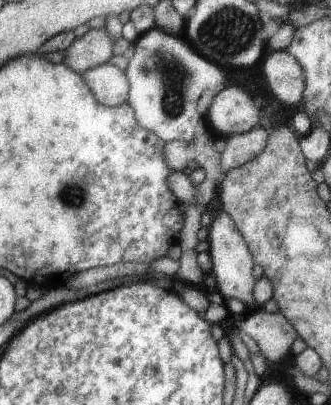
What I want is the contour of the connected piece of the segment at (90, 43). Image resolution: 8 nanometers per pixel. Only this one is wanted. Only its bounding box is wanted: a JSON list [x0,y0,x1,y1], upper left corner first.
[63,28,113,73]

